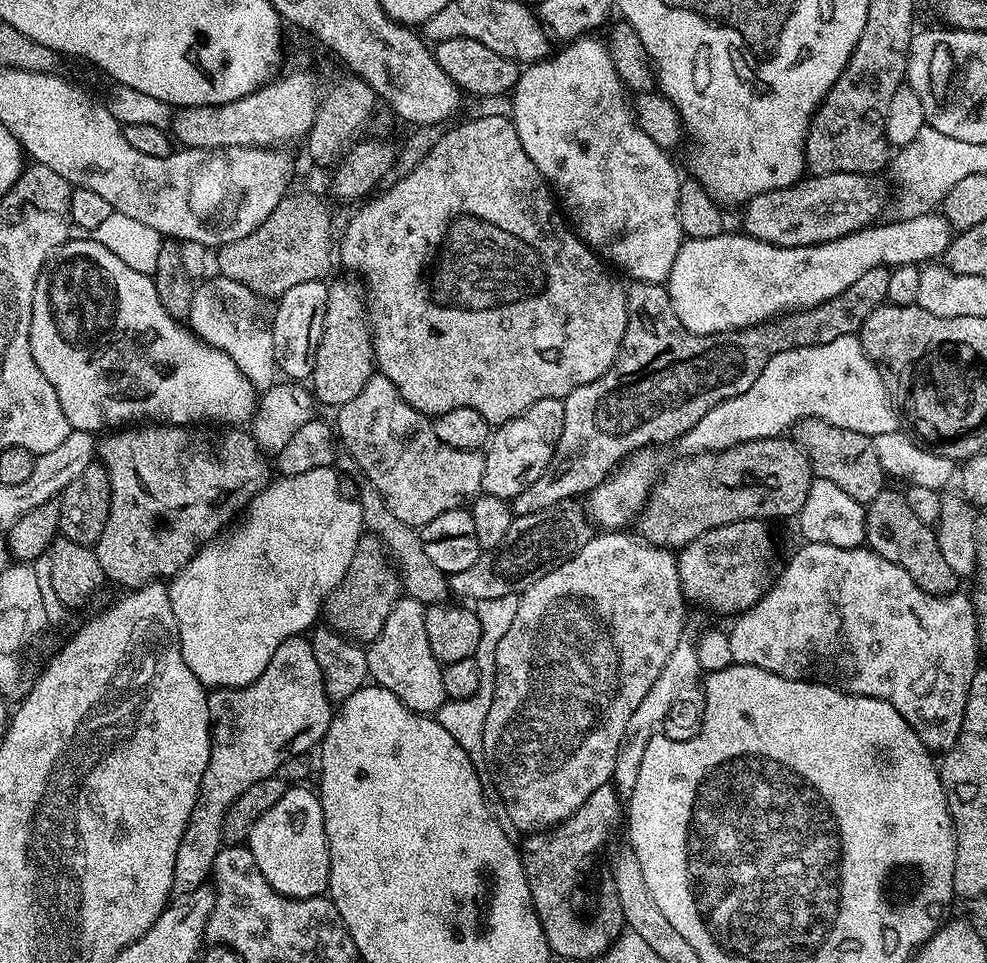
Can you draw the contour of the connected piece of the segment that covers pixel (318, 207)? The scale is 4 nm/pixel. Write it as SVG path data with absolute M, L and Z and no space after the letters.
M304 190L302 192L289 191L274 206L274 212L254 234L246 234L246 238L238 238L238 242L223 244L222 247L215 249L214 268L216 268L225 281L234 281L245 284L249 290L255 292L257 297L272 296L279 298L286 294L286 290L291 290L293 286L299 286L302 282L312 282L327 279L334 264L334 238L332 242L332 218L325 204L319 196Z

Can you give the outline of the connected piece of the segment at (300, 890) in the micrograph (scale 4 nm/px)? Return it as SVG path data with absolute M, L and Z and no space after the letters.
M289 786L286 794L254 822L246 841L258 870L278 894L295 900L324 896L330 888L332 854L324 829L324 806L308 786Z

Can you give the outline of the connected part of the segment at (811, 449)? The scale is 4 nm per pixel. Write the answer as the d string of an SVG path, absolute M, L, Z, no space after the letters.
M806 418L794 425L794 439L808 455L812 471L819 479L834 482L838 490L846 490L846 494L860 504L867 506L871 500L878 498L880 492L885 491L886 477L882 462L878 462L878 454L874 450L873 437L844 430L842 426L834 426L822 418Z

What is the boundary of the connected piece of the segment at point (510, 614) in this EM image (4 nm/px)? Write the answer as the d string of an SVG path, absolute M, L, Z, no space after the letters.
M503 596L502 598L486 598L477 600L474 611L478 618L478 626L482 626L482 638L478 638L478 650L474 659L478 662L480 677L478 690L470 694L468 700L448 700L434 713L434 723L442 726L446 734L462 750L466 750L469 761L477 770L487 769L488 763L484 757L484 731L486 730L486 714L490 714L490 706L494 702L494 686L496 685L496 651L498 642L502 642L502 634L514 623L516 613L516 596Z

